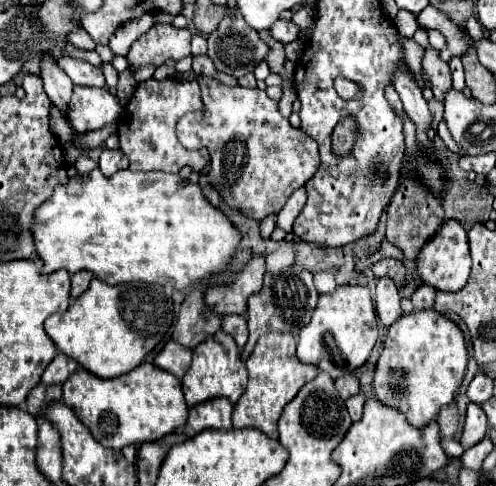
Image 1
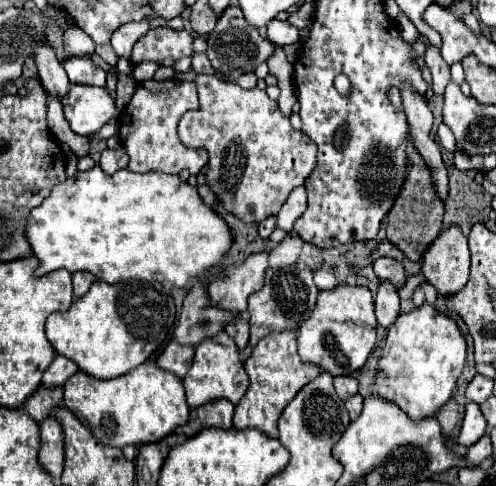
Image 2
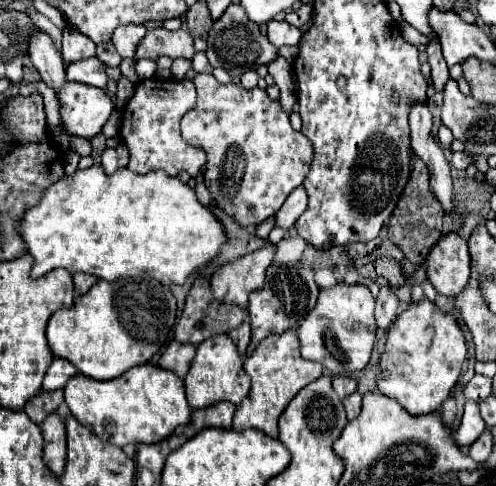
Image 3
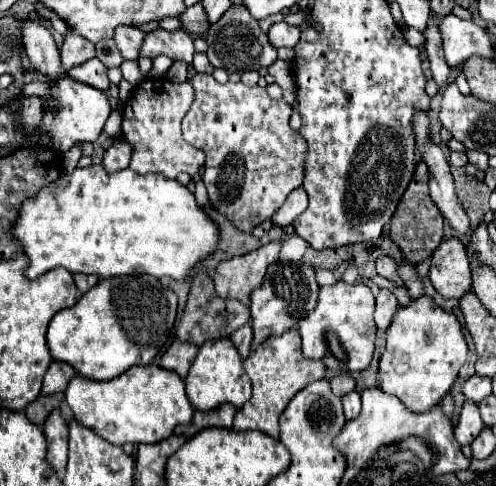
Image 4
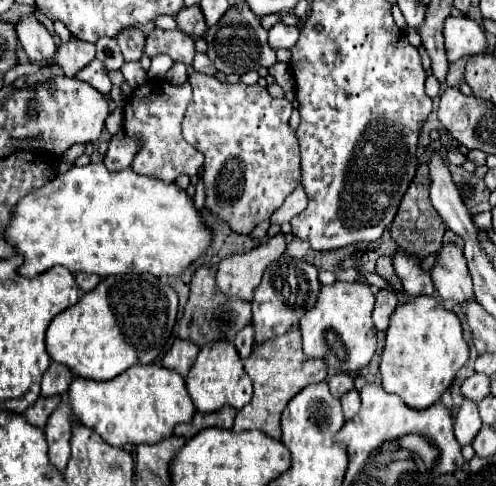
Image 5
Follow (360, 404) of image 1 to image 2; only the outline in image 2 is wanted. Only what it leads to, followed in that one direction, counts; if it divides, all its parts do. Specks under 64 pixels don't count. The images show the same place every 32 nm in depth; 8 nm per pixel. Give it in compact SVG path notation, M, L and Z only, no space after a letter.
M360 394L350 396L350 398L344 402L344 406L346 406L346 410L348 410L348 414L350 414L352 420L358 420L358 418L360 418L360 414L362 414L362 402L364 402L364 398L362 398Z

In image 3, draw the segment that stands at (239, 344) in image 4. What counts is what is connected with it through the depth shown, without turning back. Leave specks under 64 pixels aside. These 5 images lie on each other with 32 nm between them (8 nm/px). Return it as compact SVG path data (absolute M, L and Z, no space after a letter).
M244 320L244 324L240 324L238 328L230 330L228 336L232 336L232 340L234 340L234 344L238 346L240 352L246 352L246 346L250 342L250 324L248 324L248 320Z

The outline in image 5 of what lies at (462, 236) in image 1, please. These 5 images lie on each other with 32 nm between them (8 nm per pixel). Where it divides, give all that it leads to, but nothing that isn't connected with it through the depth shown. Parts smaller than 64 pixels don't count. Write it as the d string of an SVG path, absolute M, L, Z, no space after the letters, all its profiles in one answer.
M454 242L442 244L440 252L436 254L436 262L430 270L430 276L438 294L444 300L454 300L462 304L462 300L468 300L474 296L464 250Z

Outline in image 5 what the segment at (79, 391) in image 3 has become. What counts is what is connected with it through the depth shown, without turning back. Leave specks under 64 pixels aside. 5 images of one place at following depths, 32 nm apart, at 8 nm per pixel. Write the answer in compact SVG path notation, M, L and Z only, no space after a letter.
M158 364L132 366L106 382L76 376L68 388L68 404L80 424L98 432L112 446L152 444L168 438L176 424L192 420L196 412L186 392L184 378Z

